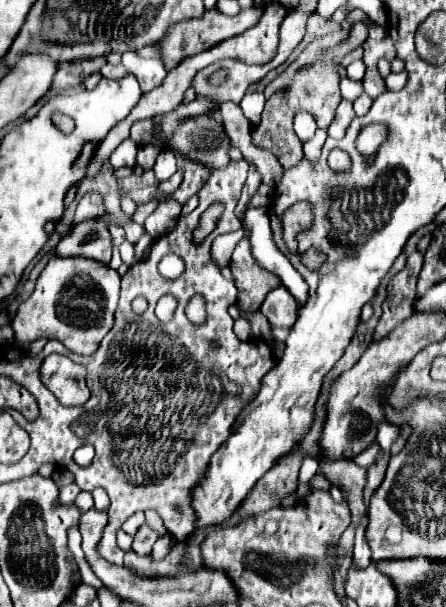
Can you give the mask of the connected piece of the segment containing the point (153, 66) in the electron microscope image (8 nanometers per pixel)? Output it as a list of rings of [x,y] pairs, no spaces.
[[[135,52],[123,54],[123,66],[127,68],[129,74],[135,74],[139,85],[146,89],[146,92],[159,86],[167,76],[167,70],[163,64],[159,64],[159,60],[141,60],[135,56]]]

